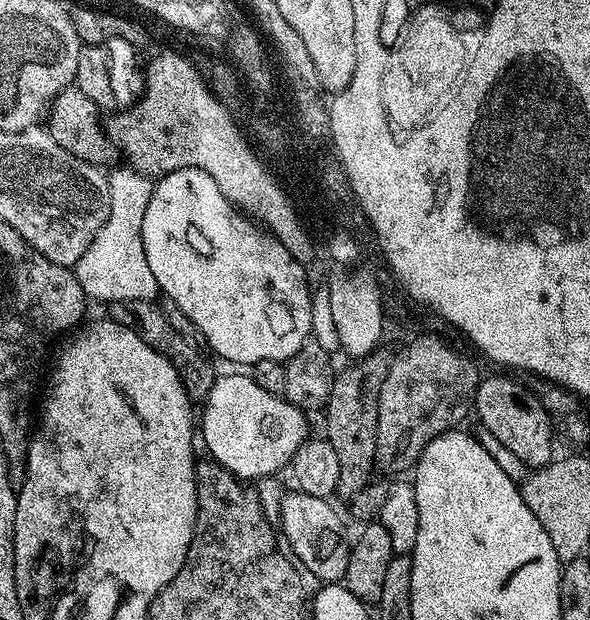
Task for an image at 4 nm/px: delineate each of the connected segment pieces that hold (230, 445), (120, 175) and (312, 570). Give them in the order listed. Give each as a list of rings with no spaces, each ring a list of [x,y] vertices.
[[[217,375],[210,394],[202,402],[204,421],[199,421],[198,428],[204,431],[204,444],[208,447],[207,455],[226,470],[230,470],[239,480],[257,482],[264,476],[279,473],[279,468],[291,465],[292,455],[309,439],[308,420],[304,409],[296,408],[283,395],[272,395],[262,390],[251,375]]]
[[[130,166],[113,167],[107,173],[110,214],[99,234],[92,239],[86,254],[74,266],[78,282],[89,301],[101,300],[104,306],[123,300],[155,301],[158,296],[156,279],[150,274],[142,246],[142,218],[154,187],[153,181]]]
[[[299,490],[291,491],[283,493],[278,519],[279,531],[292,547],[291,555],[298,561],[301,569],[307,572],[308,568],[309,577],[317,576],[320,582],[343,581],[346,566],[350,562],[350,532],[348,536],[339,514],[328,505],[329,501],[325,497]]]

